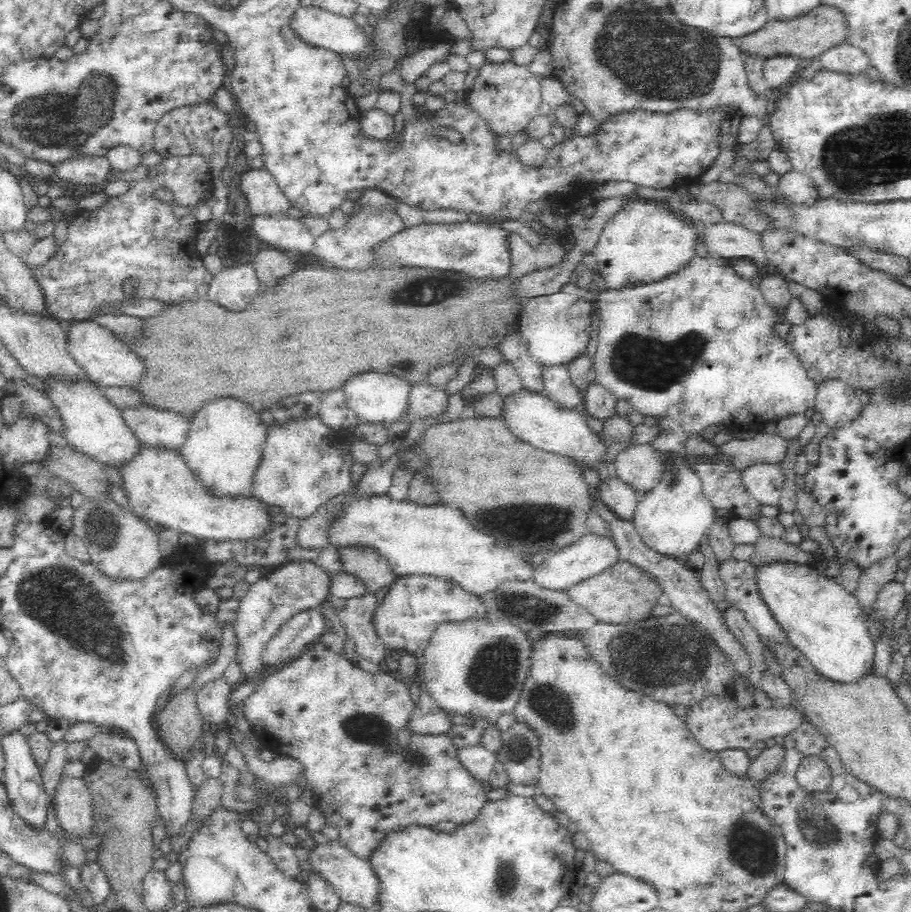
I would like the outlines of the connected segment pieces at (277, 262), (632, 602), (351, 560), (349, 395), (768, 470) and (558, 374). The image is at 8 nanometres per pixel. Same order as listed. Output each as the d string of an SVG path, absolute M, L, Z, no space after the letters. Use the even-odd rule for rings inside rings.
M267 245L268 248L262 248L256 258L254 258L254 267L258 272L258 278L262 284L272 286L280 276L286 276L290 272L294 272L294 264L298 257L292 258L291 252L284 251L276 246Z
M620 560L600 574L583 578L580 582L563 588L562 591L572 602L587 610L597 621L618 624L646 618L658 602L659 590L660 588L655 586L655 582L649 578L646 571L630 561Z
M373 548L338 550L344 561L344 571L352 573L365 584L368 594L378 594L384 588L391 588L398 580L387 560Z
M362 370L354 372L344 384L344 396L346 396L347 407L352 409L358 421L383 421L398 418L407 412L411 382L406 382L394 374L388 372L374 372L374 370Z
M758 462L738 470L744 488L762 504L778 506L784 476L779 463Z
M567 365L543 367L542 392L562 408L574 409L579 402L579 386L572 382Z

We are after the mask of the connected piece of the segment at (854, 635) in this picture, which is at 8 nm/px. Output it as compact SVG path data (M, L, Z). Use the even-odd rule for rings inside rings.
M774 559L753 564L756 590L765 607L772 614L786 640L804 654L804 657L827 678L839 682L850 682L873 669L875 645L868 634L864 609L858 599L850 593L837 577L832 577L816 568L816 564L799 563L790 559Z

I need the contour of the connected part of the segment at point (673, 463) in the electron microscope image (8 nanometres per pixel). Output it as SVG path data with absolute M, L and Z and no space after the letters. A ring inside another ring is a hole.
M685 452L664 454L662 472L658 480L643 494L632 516L643 543L654 550L683 559L699 548L709 524L715 517L715 508L706 496L698 470Z

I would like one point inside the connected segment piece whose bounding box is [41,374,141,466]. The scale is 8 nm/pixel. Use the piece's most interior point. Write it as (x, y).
(89, 421)

